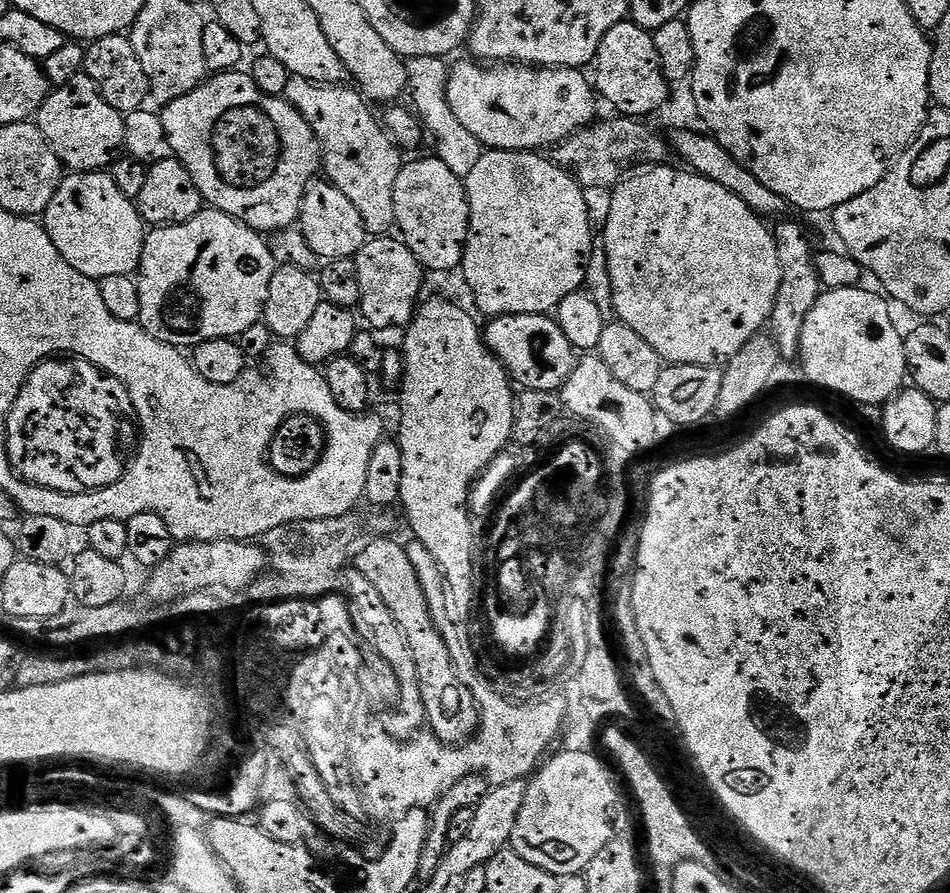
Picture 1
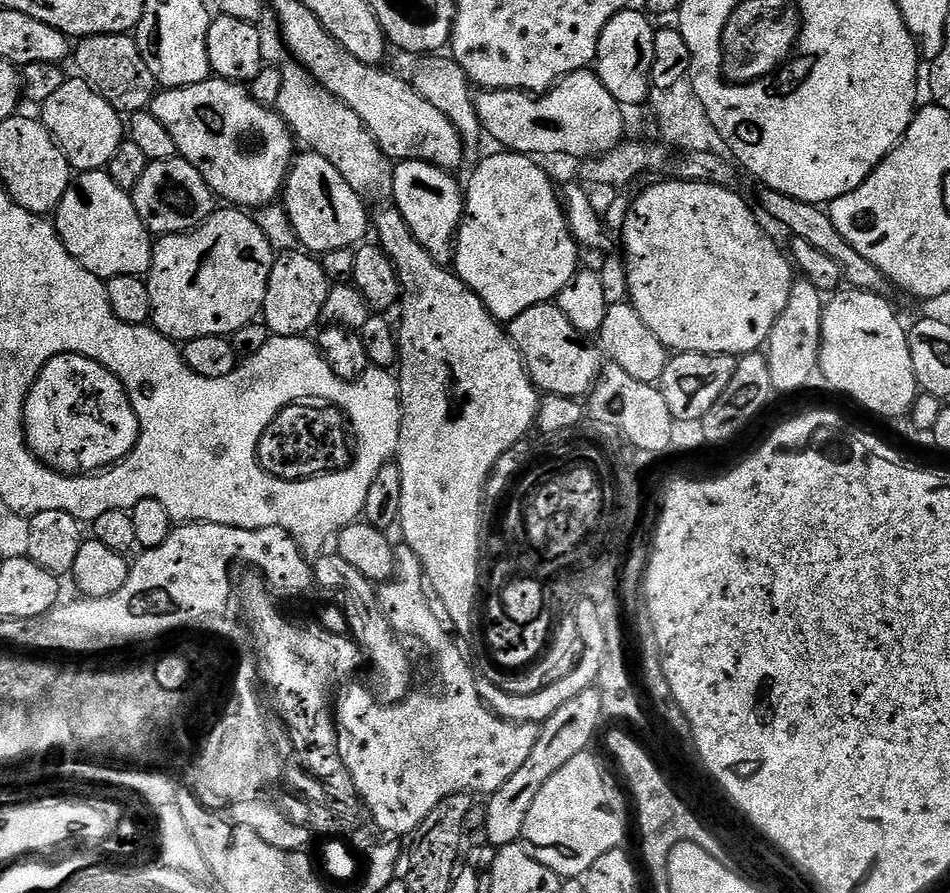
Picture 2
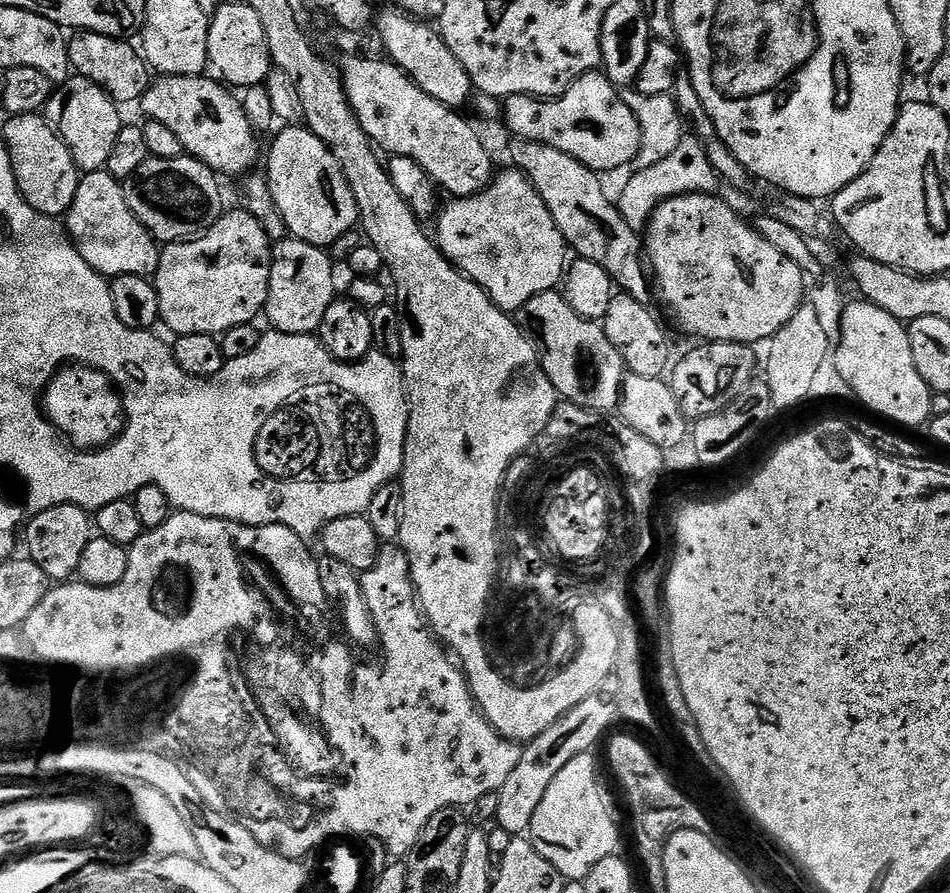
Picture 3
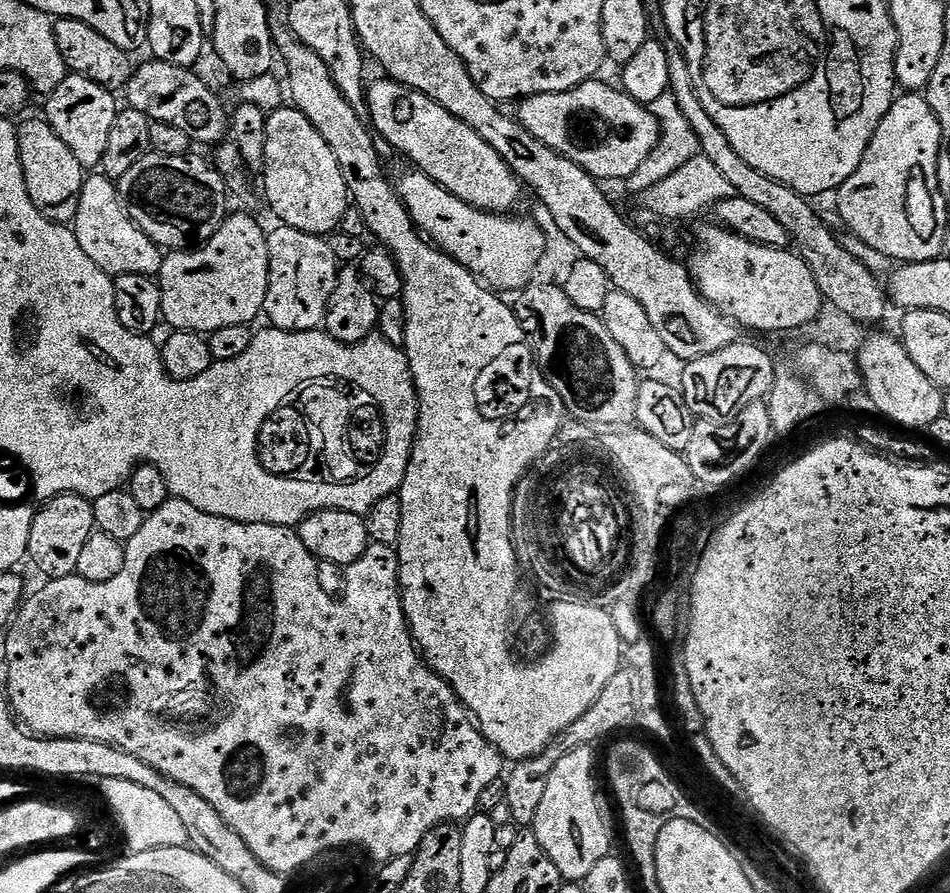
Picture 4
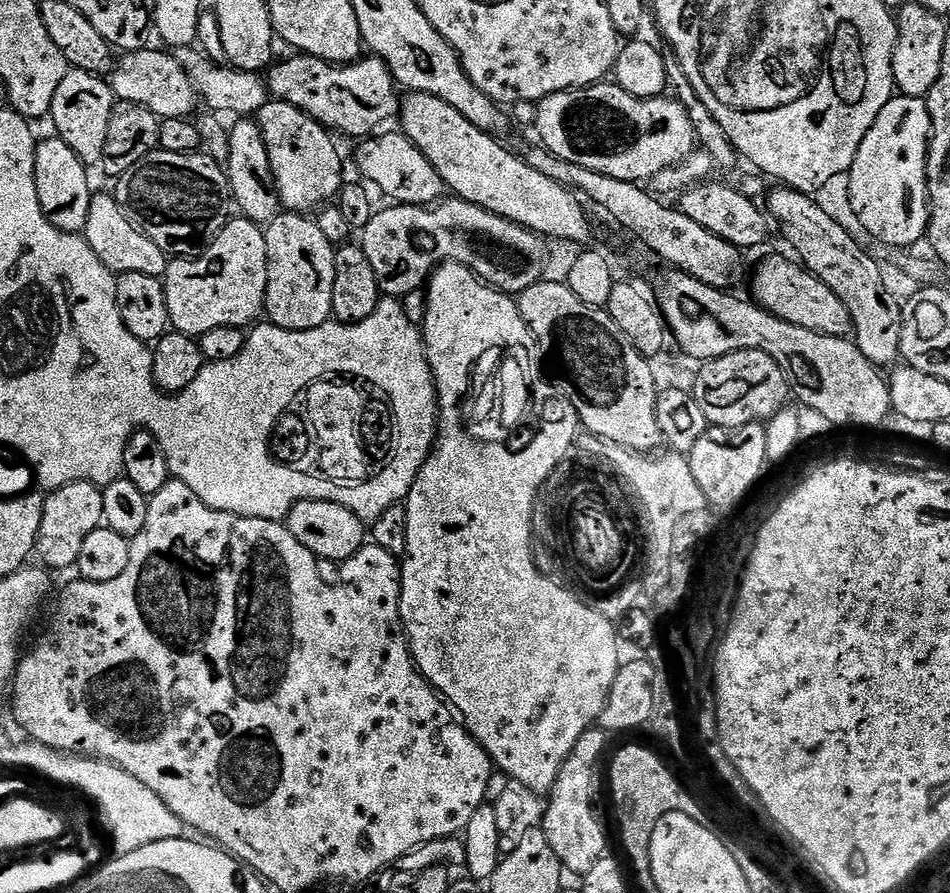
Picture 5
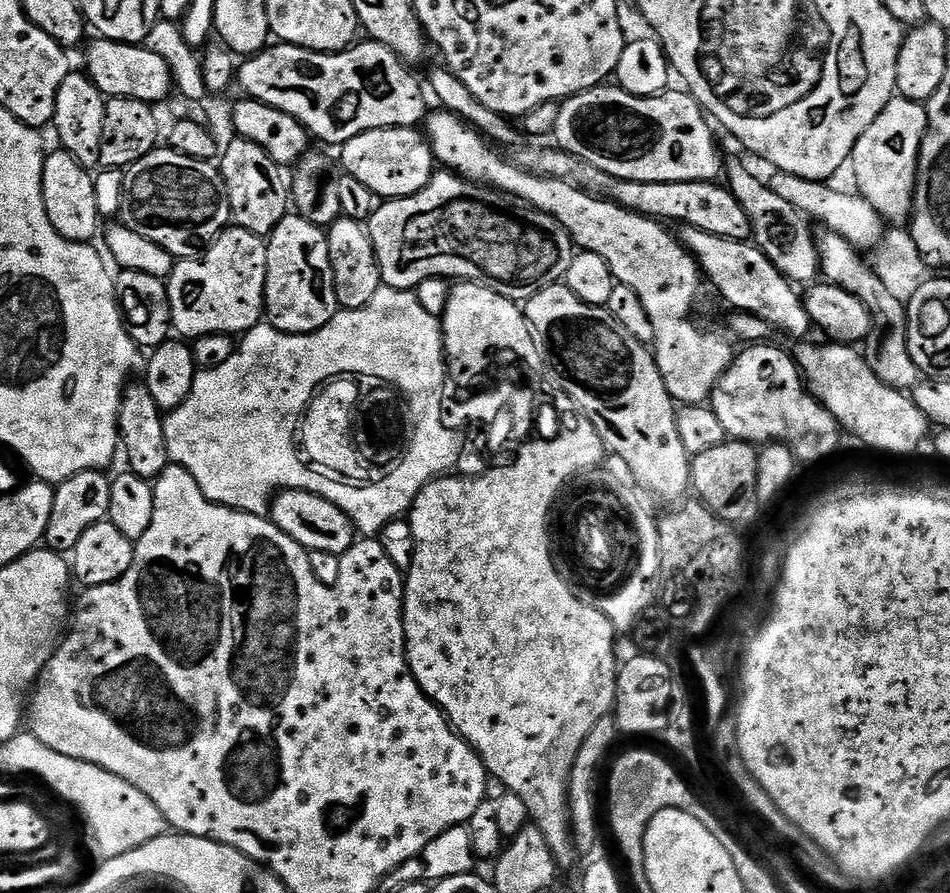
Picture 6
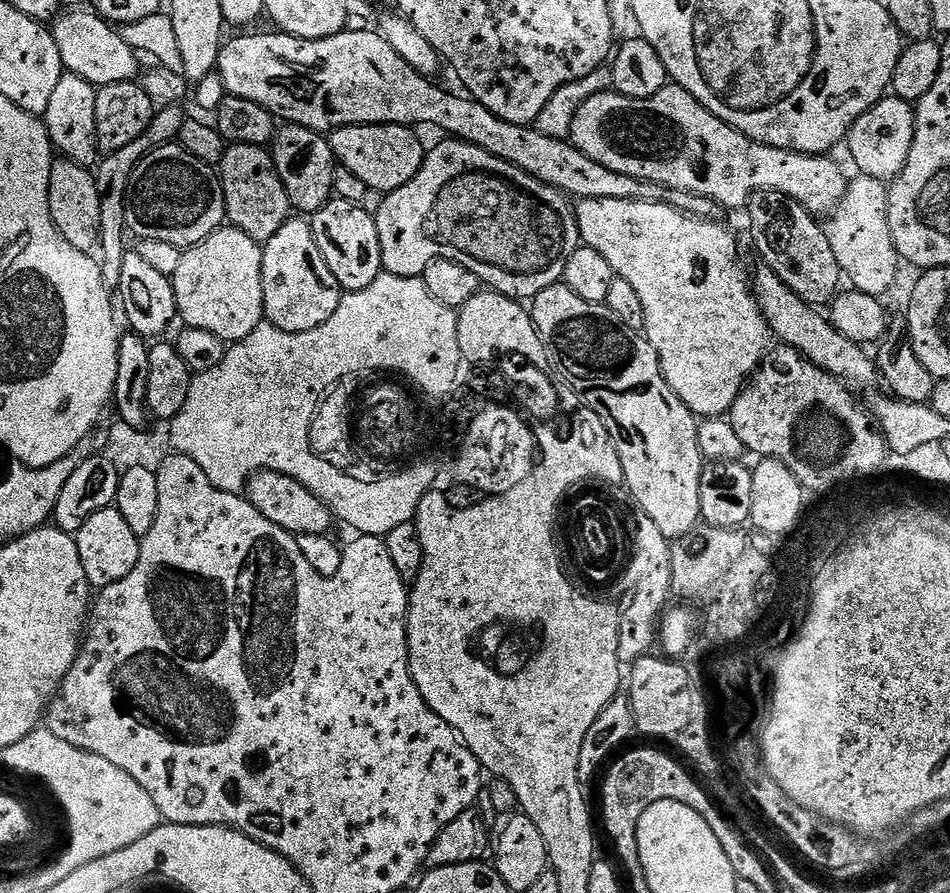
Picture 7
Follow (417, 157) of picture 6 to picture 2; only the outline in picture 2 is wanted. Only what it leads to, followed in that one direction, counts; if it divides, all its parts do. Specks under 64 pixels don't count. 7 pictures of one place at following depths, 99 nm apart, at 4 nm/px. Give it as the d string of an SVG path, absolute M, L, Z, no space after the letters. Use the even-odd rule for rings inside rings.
M496 150L472 172L464 193L464 218L456 231L456 250L454 253L454 271L460 281L486 306L486 310L495 320L507 322L518 318L522 310L555 301L556 295L574 278L578 270L576 264L582 255L576 239L564 215L564 205L558 195L558 188L539 168L533 157L522 152Z

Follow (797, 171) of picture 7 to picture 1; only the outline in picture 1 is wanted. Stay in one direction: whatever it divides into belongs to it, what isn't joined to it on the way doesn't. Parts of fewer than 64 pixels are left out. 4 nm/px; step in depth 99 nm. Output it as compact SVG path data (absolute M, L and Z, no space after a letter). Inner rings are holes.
M467 58L468 60L460 60L455 65L454 63L448 69L448 100L450 108L454 115L462 122L462 126L466 130L470 130L474 134L474 138L480 142L485 149L499 150L501 152L535 152L537 150L548 150L551 146L561 145L568 137L574 133L587 127L597 119L596 115L596 100L598 101L598 93L594 87L593 81L588 80L583 75L585 74L578 68L538 68L526 64L514 64L511 62L496 62L491 66L485 66L483 63L477 62L475 59Z

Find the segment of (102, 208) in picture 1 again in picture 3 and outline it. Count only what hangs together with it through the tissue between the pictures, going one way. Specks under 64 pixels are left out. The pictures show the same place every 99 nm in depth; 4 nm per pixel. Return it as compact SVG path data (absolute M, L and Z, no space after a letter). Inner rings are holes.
M106 170L85 172L80 177L78 194L66 217L66 231L78 254L105 278L118 276L155 277L162 251L161 245L142 226L126 202L124 185Z

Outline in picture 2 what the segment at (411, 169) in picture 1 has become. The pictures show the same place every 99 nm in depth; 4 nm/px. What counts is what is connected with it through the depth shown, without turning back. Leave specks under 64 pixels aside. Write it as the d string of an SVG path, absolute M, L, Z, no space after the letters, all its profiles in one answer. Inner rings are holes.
M401 160L390 172L391 203L406 218L410 234L434 258L434 262L448 266L453 263L456 250L456 231L464 218L465 189L451 171L417 160Z

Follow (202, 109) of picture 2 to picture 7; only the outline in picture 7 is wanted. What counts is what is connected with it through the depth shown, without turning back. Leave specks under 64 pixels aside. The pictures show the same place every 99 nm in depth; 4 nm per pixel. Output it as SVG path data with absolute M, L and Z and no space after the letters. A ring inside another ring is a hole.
M95 11L88 12L68 12L56 17L50 25L50 31L54 42L58 46L58 54L62 58L65 69L73 76L80 76L86 82L94 86L113 84L114 82L135 81L138 76L136 72L137 53L132 51L132 47L120 37L119 31L109 24L103 16L97 16Z

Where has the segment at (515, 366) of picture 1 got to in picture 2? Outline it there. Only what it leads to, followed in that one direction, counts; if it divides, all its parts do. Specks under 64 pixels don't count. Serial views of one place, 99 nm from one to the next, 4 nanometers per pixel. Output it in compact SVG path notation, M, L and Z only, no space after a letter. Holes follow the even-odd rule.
M555 302L530 306L530 310L522 310L518 318L507 321L506 331L516 349L522 354L529 378L541 393L573 398L587 397L604 370L606 360L599 347L595 343L587 344L584 341L587 339L581 332L574 330L574 326L570 326L570 318L562 314L562 310Z

